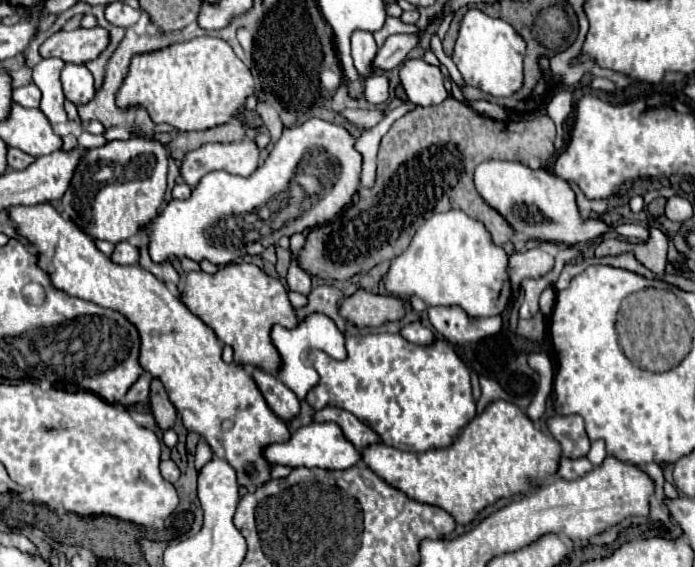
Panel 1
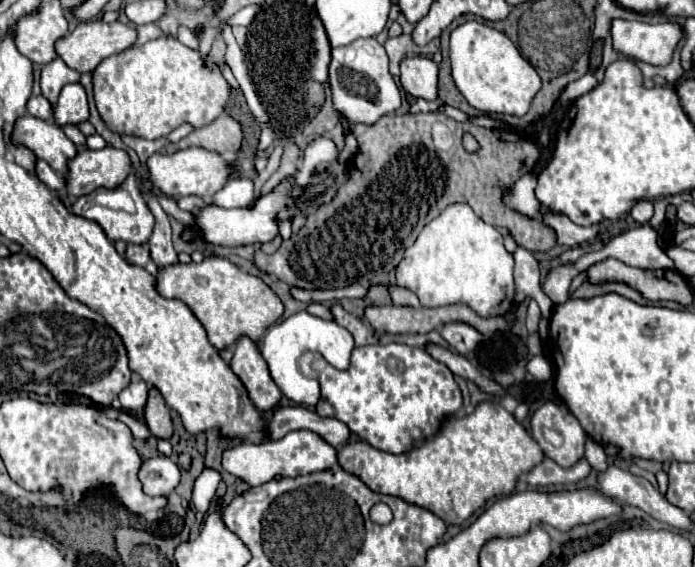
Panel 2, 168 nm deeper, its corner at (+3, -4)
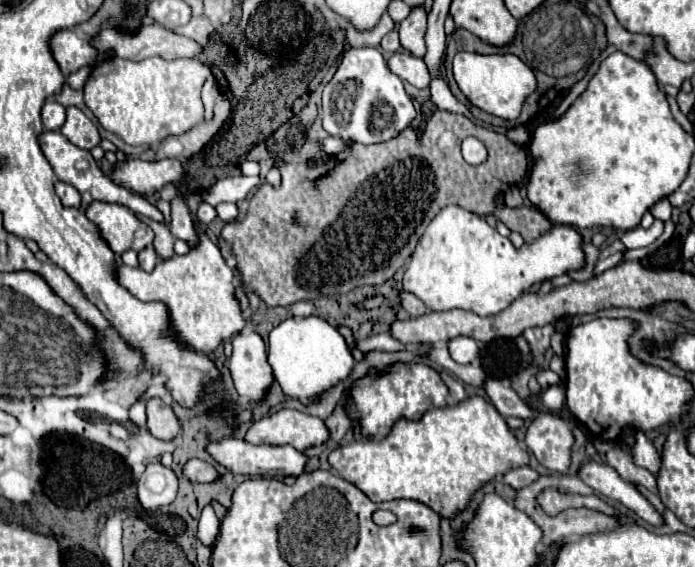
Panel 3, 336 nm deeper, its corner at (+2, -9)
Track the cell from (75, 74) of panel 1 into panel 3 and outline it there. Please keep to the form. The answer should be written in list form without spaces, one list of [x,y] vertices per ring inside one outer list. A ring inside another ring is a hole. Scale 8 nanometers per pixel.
[[[76,107],[66,109],[66,123],[64,123],[64,127],[60,131],[76,147],[82,147],[82,149],[90,151],[90,149],[100,145],[100,133],[98,133],[96,125]]]

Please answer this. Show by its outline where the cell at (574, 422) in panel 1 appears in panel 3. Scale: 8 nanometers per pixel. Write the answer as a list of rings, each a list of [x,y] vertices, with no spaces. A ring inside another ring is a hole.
[[[538,413],[528,427],[524,443],[550,471],[564,473],[568,469],[574,437],[570,427],[560,417]]]

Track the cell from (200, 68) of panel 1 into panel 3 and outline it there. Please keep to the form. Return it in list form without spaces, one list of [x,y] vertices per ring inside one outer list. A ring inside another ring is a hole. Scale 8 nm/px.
[[[120,57],[104,59],[92,67],[92,73],[84,85],[84,103],[98,117],[100,125],[122,137],[128,145],[158,145],[162,139],[170,135],[182,135],[202,121],[204,105],[200,99],[200,89],[210,75],[210,67],[200,63],[198,59],[174,59],[166,61],[160,57],[148,57],[142,61],[128,61]]]

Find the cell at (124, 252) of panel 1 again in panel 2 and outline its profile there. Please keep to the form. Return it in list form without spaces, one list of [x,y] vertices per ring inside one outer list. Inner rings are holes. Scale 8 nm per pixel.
[[[129,244],[123,256],[125,256],[125,260],[127,260],[129,264],[133,264],[133,266],[145,266],[147,260],[149,260],[147,244],[141,244],[141,246],[137,246],[137,244]]]

